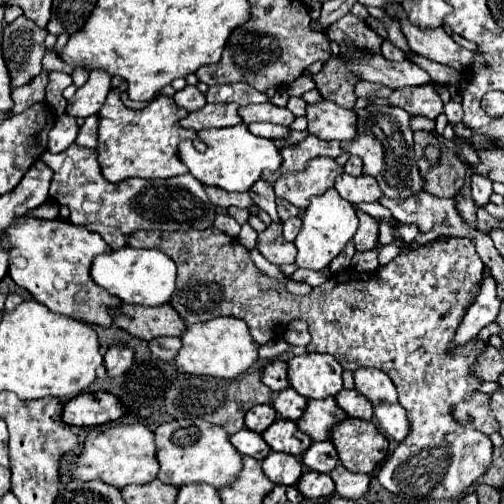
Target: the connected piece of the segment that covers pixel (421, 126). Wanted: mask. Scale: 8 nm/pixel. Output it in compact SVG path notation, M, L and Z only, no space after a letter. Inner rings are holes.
M411 116L409 125L413 132L418 130L433 132L435 129L435 120L430 120L422 116Z

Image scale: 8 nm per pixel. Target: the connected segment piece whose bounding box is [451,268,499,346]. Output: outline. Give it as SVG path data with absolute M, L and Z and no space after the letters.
M487 268L487 276L483 276L483 286L481 292L477 296L477 300L473 302L473 306L467 310L463 324L459 326L453 344L463 344L471 338L475 338L479 334L481 328L485 328L487 324L495 322L499 316L499 300L497 300L497 290L495 290L495 280L491 276L491 270Z

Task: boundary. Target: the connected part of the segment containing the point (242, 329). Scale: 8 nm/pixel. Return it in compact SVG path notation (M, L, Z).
M213 318L203 324L193 324L181 336L181 350L175 358L177 370L195 376L215 376L215 378L235 378L247 372L259 358L259 344L249 336L249 326L245 320L237 318Z

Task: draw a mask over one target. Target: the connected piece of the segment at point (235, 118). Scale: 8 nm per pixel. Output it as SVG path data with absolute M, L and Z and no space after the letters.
M207 104L201 110L183 118L181 126L193 128L197 132L205 128L235 126L235 124L241 124L241 116L237 110L239 110L239 104Z

